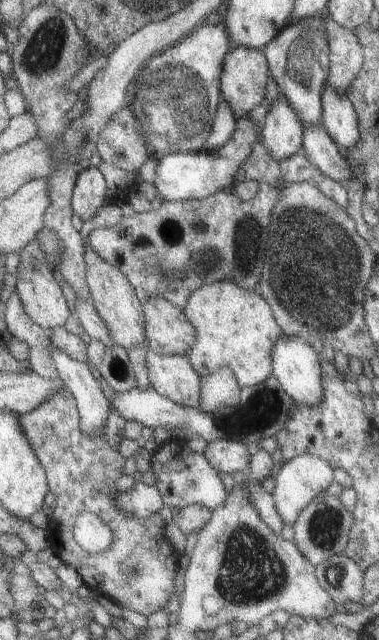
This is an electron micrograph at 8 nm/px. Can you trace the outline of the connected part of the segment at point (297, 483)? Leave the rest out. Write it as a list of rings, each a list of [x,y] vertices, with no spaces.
[[[299,454],[287,460],[287,462],[276,466],[273,473],[273,506],[277,510],[277,516],[281,519],[283,524],[295,524],[299,514],[303,512],[303,508],[308,506],[321,492],[324,492],[332,483],[334,469],[327,460],[315,456],[315,454]]]

